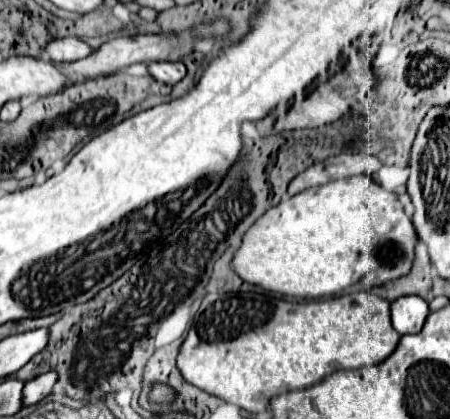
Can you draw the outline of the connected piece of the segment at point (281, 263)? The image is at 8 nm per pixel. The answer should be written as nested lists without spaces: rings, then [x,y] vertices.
[[[352,176],[308,188],[266,210],[244,234],[240,248],[234,252],[232,268],[244,282],[270,292],[294,298],[326,298],[322,296],[322,288],[340,288],[342,292],[360,282],[368,272],[372,272],[374,286],[408,274],[414,260],[414,234],[414,226],[396,194],[378,186],[370,176]]]

